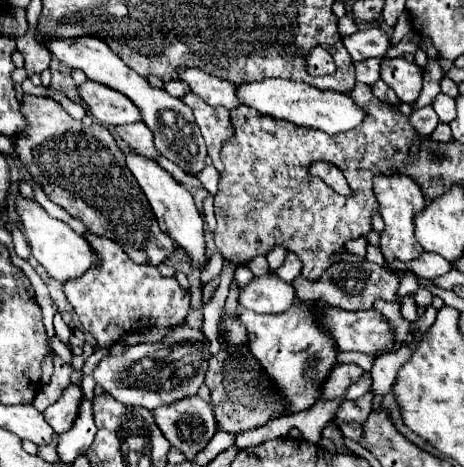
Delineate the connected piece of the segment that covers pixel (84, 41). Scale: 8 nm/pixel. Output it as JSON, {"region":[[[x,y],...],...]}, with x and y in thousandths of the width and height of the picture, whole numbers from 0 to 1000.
{"region":[[[166,77],[144,86],[110,86],[101,99],[110,116],[119,116],[131,133],[140,133],[153,146],[170,146],[188,158],[196,171],[218,171],[218,180],[231,180],[256,197],[265,197],[274,210],[287,214],[291,227],[308,240],[308,261],[325,274],[334,291],[334,317],[356,334],[369,338],[381,355],[394,364],[407,364],[412,373],[429,373],[442,360],[446,321],[438,308],[438,291],[429,283],[429,270],[420,261],[420,248],[394,214],[373,210],[356,193],[325,188],[313,167],[304,167],[295,154],[287,154],[222,86],[209,77]]]}

